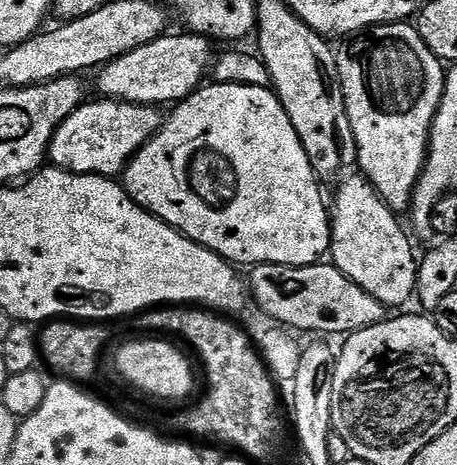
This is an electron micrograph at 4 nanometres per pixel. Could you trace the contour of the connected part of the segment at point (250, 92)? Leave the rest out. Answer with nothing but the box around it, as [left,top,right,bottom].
[124,83,332,267]

